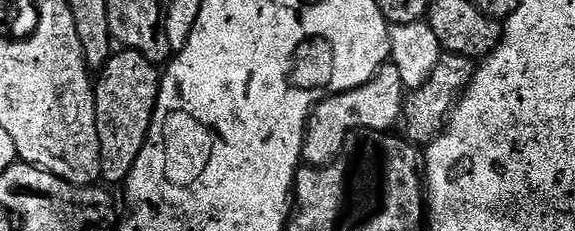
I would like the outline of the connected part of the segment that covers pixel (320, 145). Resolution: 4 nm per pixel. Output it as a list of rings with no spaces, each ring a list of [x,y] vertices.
[[[388,64],[377,73],[375,78],[361,88],[353,88],[349,92],[332,94],[324,102],[315,107],[307,120],[307,135],[303,138],[302,161],[308,166],[328,166],[344,153],[343,145],[347,142],[347,133],[355,132],[387,132],[391,126],[403,117],[403,99],[405,87],[401,80],[401,72],[393,64]]]

